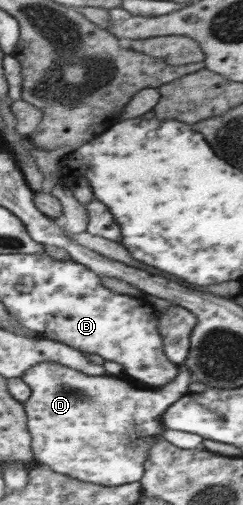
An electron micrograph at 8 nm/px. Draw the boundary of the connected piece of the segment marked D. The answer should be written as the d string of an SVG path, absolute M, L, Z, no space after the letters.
M61 363L37 364L22 379L32 389L32 396L25 406L38 464L88 483L112 487L142 480L146 474L146 462L151 448L157 442L166 440L162 416L173 402L178 402L185 394L189 394L189 384L194 380L193 370L181 364L179 376L173 382L149 390L131 379L109 374L91 376L90 373L79 372L78 369Z

